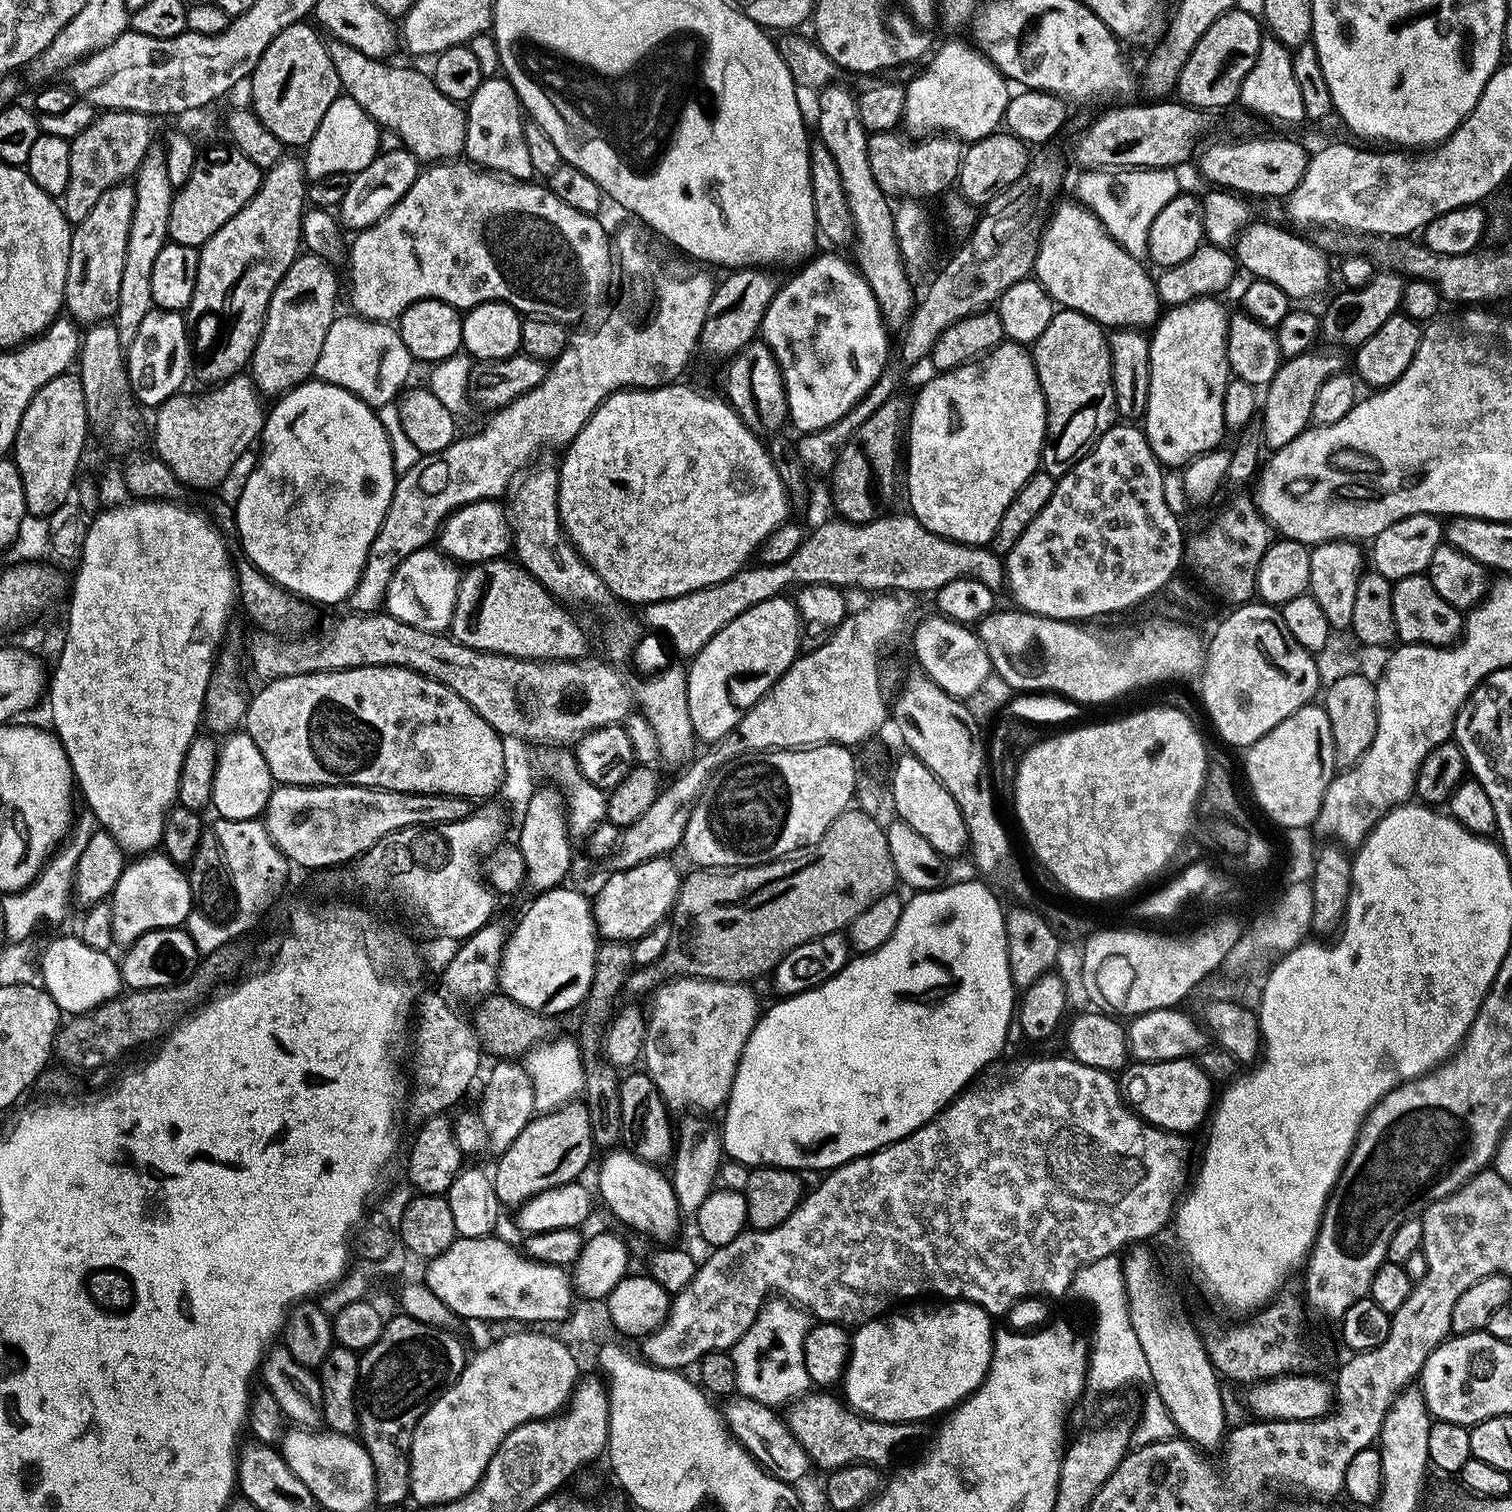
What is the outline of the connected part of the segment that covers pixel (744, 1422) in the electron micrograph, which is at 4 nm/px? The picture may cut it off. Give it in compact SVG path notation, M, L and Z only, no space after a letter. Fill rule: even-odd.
M741 1396L733 1399L729 1404L731 1405L724 1410L725 1423L729 1431L765 1471L784 1483L791 1484L795 1484L811 1471L812 1463L809 1456L794 1438L787 1421L775 1409L768 1404L754 1402L753 1399Z

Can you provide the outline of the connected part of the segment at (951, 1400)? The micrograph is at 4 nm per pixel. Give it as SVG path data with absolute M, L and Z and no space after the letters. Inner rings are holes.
M945 1301L936 1302L934 1306L926 1306L924 1308L916 1308L914 1310L895 1311L886 1317L878 1320L859 1325L851 1335L850 1355L842 1377L842 1391L845 1403L848 1404L853 1411L861 1415L868 1416L872 1420L890 1421L892 1423L915 1423L922 1422L924 1418L930 1418L936 1414L941 1415L951 1411L957 1404L971 1396L976 1388L988 1376L989 1366L992 1364L993 1346L995 1344L994 1324L992 1317L984 1308L976 1303L968 1301Z

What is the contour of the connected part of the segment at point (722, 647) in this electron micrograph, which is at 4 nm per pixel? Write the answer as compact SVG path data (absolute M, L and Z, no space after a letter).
M787 595L775 596L746 614L738 614L730 626L722 626L697 656L687 665L690 722L702 741L715 742L738 726L749 708L775 686L788 667L800 656L802 619L795 603Z

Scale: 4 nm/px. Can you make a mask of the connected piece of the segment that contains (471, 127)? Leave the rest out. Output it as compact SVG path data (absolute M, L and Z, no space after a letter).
M473 98L466 104L468 126L464 152L471 163L484 170L491 170L497 174L514 180L525 182L533 179L535 168L530 162L529 147L524 137L526 113L520 107L519 101L509 100L480 100Z

